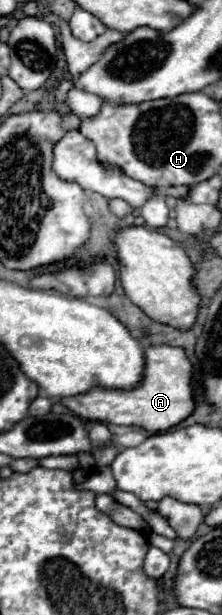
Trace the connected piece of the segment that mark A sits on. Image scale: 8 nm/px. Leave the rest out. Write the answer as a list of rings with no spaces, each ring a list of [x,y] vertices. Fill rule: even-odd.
[[[166,344],[148,346],[144,350],[144,374],[140,386],[134,386],[132,390],[108,390],[102,386],[92,386],[92,390],[62,398],[60,402],[84,420],[138,426],[148,432],[164,432],[182,422],[194,410],[190,378],[192,364],[182,348],[172,348]]]

